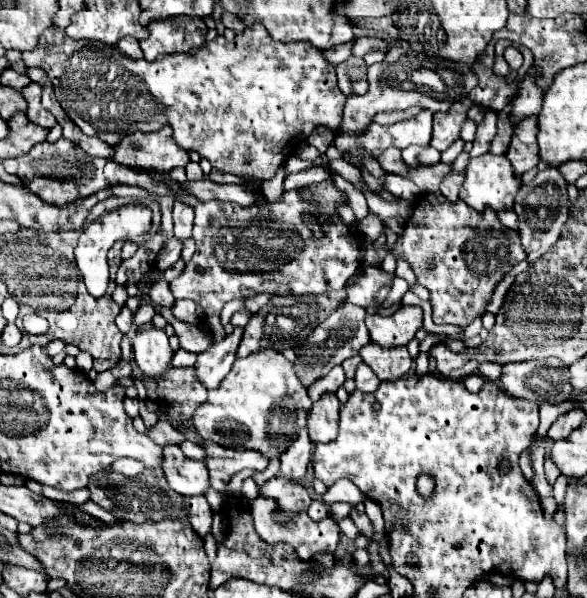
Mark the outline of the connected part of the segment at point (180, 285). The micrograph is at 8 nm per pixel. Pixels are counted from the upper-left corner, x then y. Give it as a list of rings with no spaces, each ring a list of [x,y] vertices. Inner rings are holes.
[[[148,171],[148,175],[154,175],[156,183],[166,183],[166,187],[178,195],[180,203],[194,209],[196,217],[192,237],[196,239],[196,253],[186,263],[184,271],[170,283],[170,289],[176,299],[192,299],[202,305],[214,341],[224,337],[220,311],[226,301],[254,297],[258,293],[308,297],[326,293],[328,289],[344,289],[348,279],[360,267],[360,239],[338,215],[334,215],[334,223],[330,223],[330,227],[322,227],[322,239],[314,237],[304,215],[310,215],[314,221],[320,219],[318,211],[314,211],[314,207],[298,195],[302,187],[284,191],[274,203],[242,209],[234,203],[222,203],[216,199],[202,203],[192,195],[186,195],[186,191],[178,191],[180,183],[176,183],[170,175],[162,175],[158,171]]]

